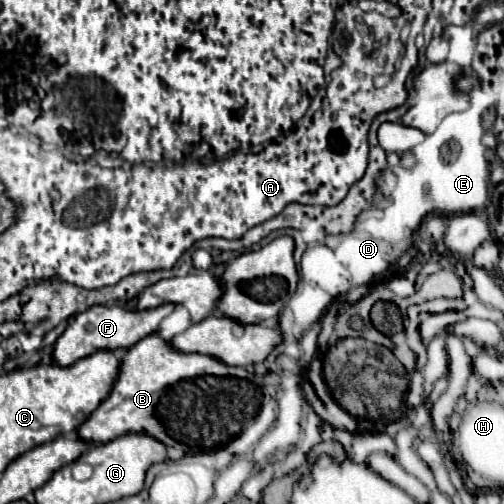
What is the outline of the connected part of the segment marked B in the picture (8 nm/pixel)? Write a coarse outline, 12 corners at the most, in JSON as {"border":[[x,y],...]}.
{"border":[[149,335],[79,427],[149,433],[187,455],[257,417],[243,367]]}

